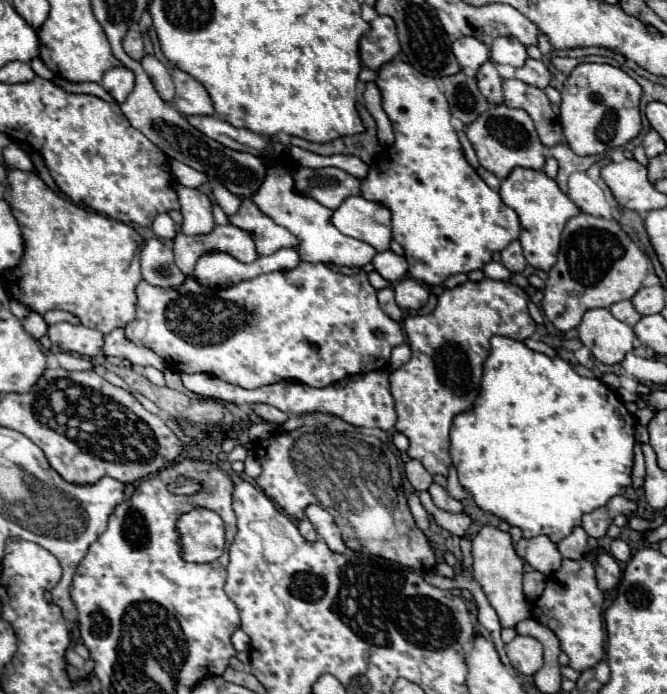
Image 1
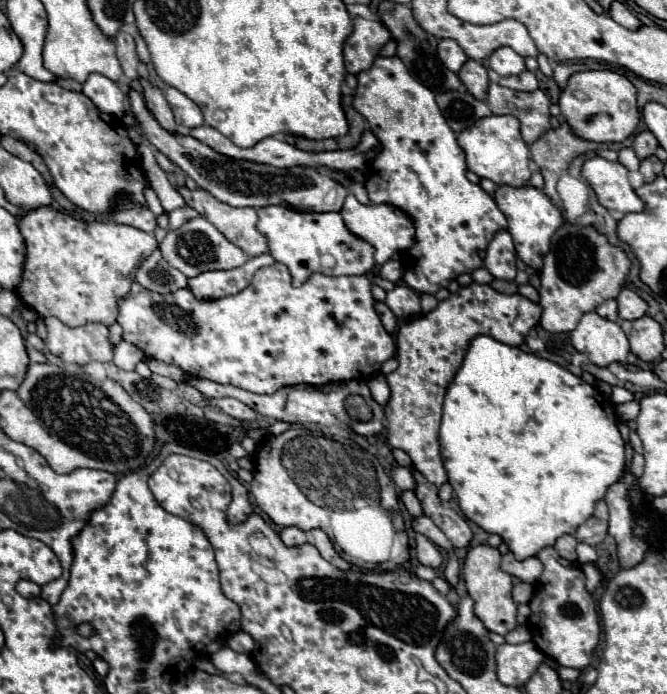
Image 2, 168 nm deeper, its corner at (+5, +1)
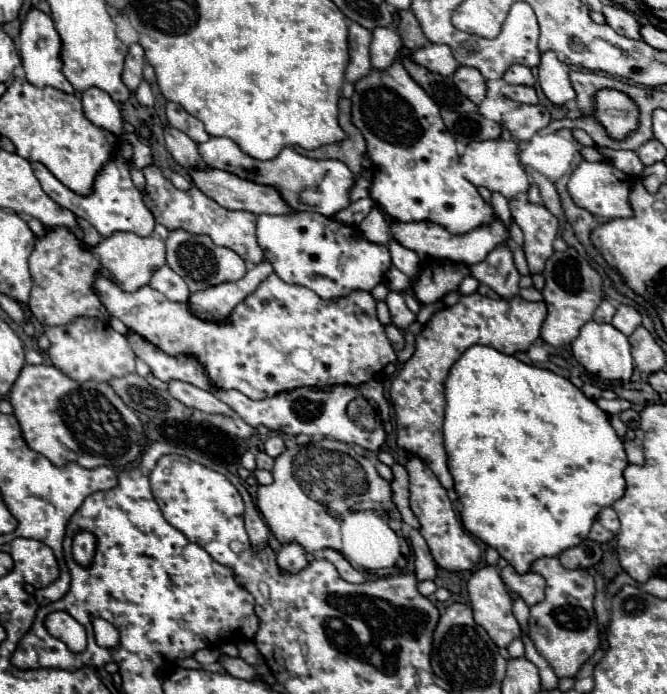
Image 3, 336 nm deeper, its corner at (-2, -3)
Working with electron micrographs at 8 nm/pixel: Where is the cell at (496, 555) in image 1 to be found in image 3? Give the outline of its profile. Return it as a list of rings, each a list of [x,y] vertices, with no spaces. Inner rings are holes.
[[[483,566],[479,570],[473,572],[473,576],[467,582],[467,592],[469,592],[469,600],[471,600],[471,608],[473,608],[473,616],[477,620],[477,624],[481,624],[487,634],[491,636],[491,640],[501,648],[501,646],[509,646],[511,640],[519,638],[521,630],[519,624],[511,612],[513,608],[513,598],[497,570],[497,566]]]

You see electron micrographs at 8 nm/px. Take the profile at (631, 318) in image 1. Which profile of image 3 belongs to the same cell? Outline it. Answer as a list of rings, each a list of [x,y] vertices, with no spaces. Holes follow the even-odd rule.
[[[603,300],[603,302],[599,304],[599,308],[595,310],[593,320],[595,320],[595,322],[611,322],[613,316],[615,316],[615,312],[617,312],[617,308],[615,308],[609,300]]]

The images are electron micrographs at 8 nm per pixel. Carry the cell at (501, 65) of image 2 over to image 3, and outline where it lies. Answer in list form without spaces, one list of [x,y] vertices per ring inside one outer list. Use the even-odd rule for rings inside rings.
[[[513,64],[507,68],[507,72],[503,74],[503,80],[507,84],[525,84],[525,86],[535,86],[535,78],[531,74],[531,70],[527,66],[521,64]]]

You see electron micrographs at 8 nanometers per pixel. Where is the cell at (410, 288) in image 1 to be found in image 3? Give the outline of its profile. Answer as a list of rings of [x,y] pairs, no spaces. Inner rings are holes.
[[[389,292],[387,296],[387,306],[389,306],[389,312],[391,312],[391,318],[393,318],[393,324],[397,324],[397,328],[401,330],[407,330],[407,326],[411,322],[415,322],[415,314],[407,308],[403,296],[399,292]]]

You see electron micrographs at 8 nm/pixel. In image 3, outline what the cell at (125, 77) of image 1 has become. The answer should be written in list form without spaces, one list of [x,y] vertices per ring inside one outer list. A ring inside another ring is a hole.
[[[89,88],[83,92],[83,108],[85,116],[93,120],[93,124],[113,132],[115,136],[123,134],[123,116],[119,104],[101,88]]]

